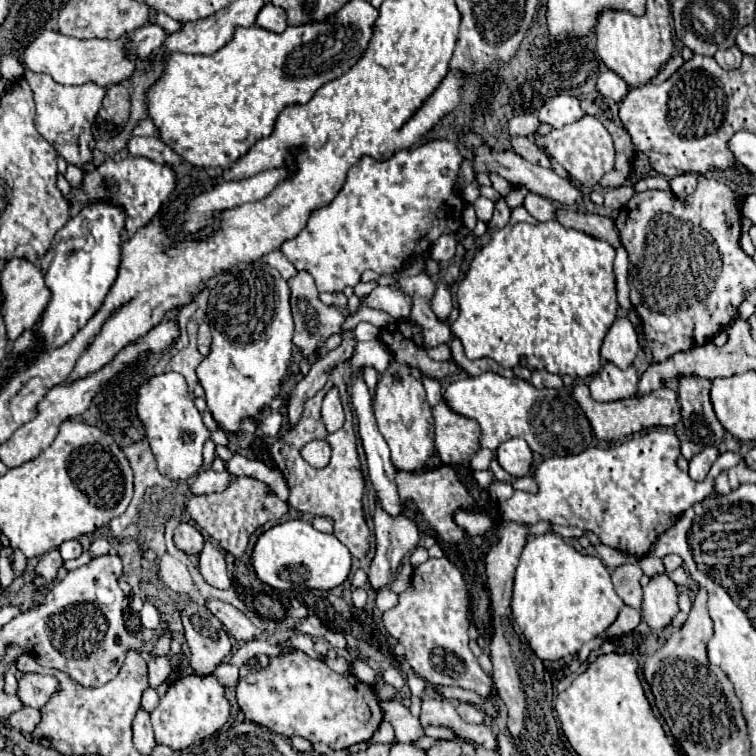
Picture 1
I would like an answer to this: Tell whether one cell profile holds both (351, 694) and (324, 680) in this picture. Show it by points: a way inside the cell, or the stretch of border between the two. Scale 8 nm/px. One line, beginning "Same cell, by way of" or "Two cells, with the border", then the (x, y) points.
Same cell, by way of (338, 689)

